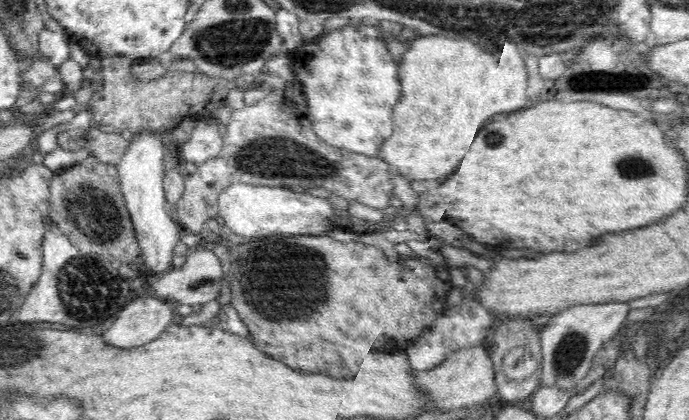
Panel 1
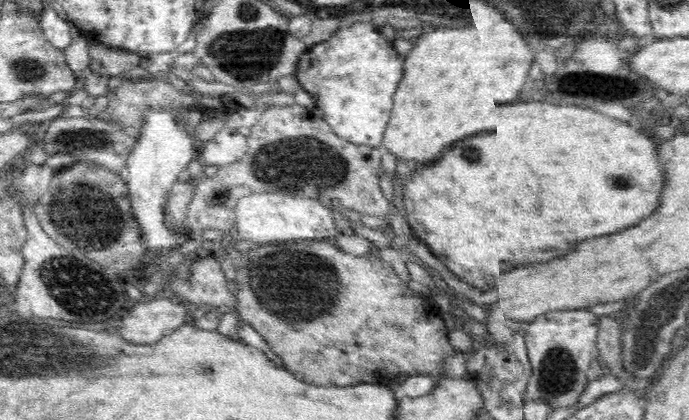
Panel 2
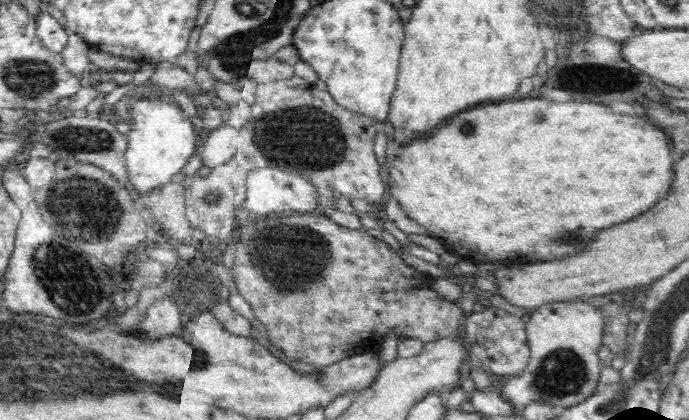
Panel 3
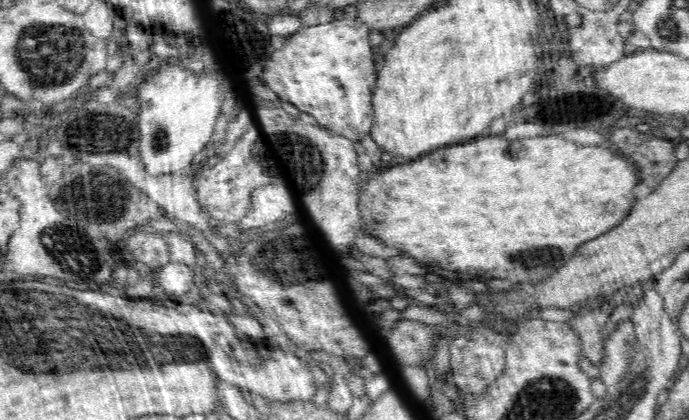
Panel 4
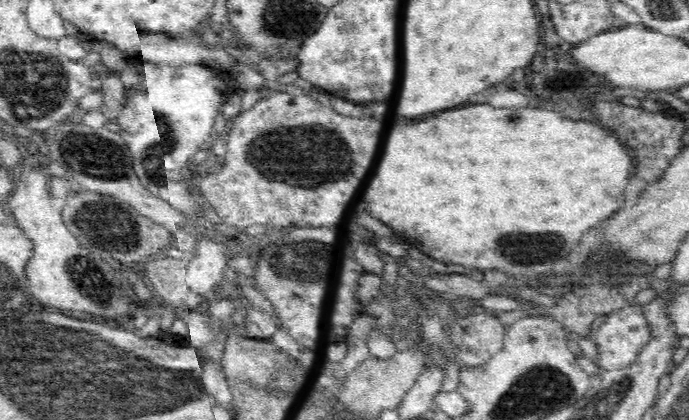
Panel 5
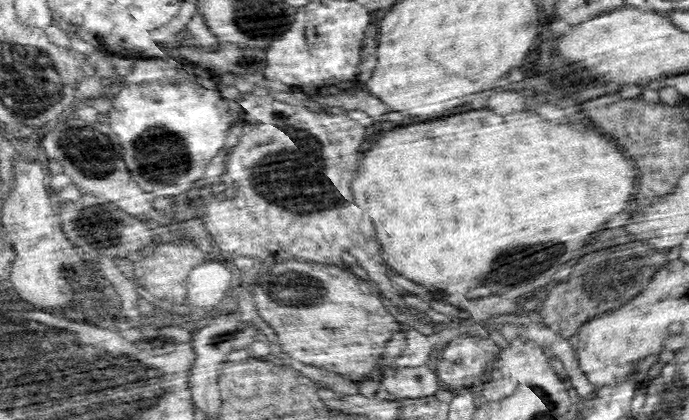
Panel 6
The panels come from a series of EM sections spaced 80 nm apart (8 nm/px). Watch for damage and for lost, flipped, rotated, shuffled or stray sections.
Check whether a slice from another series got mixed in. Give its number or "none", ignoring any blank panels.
none

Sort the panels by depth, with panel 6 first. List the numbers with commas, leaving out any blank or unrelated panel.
6, 5, 4, 3, 2, 1

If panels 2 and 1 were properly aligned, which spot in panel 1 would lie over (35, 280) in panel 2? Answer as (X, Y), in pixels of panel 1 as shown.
(49, 281)

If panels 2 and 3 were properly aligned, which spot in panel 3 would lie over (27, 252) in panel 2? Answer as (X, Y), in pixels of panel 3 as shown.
(21, 237)

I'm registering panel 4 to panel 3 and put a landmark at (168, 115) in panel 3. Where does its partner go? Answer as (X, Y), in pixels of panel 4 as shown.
(190, 96)

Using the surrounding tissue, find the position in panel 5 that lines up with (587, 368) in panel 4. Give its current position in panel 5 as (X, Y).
(582, 352)

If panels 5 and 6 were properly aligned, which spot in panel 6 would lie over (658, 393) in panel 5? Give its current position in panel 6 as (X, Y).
(630, 403)

